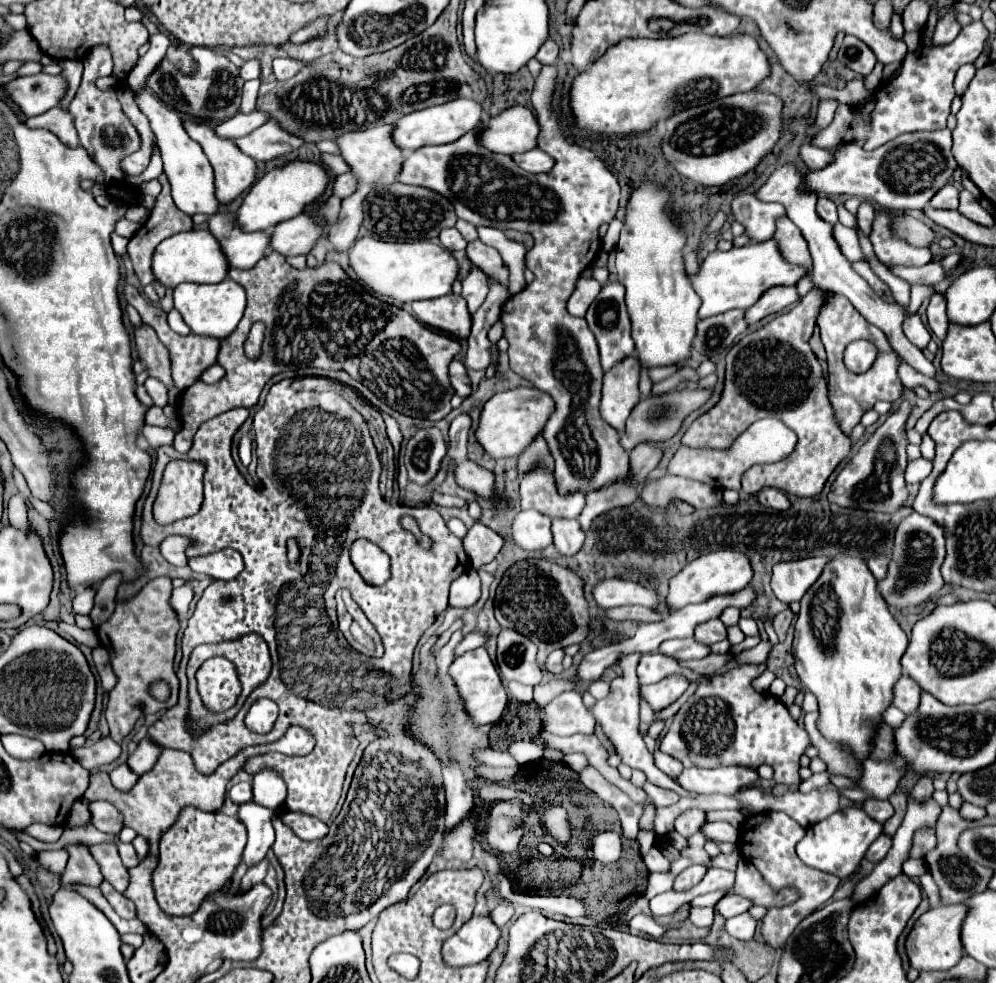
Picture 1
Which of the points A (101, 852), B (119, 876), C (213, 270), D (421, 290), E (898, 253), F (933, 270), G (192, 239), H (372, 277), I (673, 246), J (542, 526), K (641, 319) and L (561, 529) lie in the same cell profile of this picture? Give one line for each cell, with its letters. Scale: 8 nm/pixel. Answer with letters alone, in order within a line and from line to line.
A B
C G
D H
E
F
I K
J
L

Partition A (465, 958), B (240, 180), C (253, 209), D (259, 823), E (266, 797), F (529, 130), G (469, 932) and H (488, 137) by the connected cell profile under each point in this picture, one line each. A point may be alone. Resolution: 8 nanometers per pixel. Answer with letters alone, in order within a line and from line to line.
A G
B
C
D
E
F H

